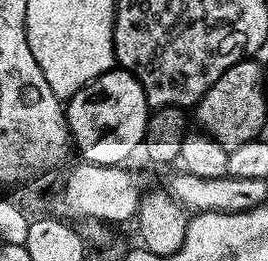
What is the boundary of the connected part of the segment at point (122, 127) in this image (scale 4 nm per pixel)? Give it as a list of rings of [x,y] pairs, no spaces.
[[[111,69],[80,89],[64,107],[70,138],[81,158],[96,165],[117,167],[141,148],[146,119],[151,107],[146,104],[144,89],[131,71]]]

